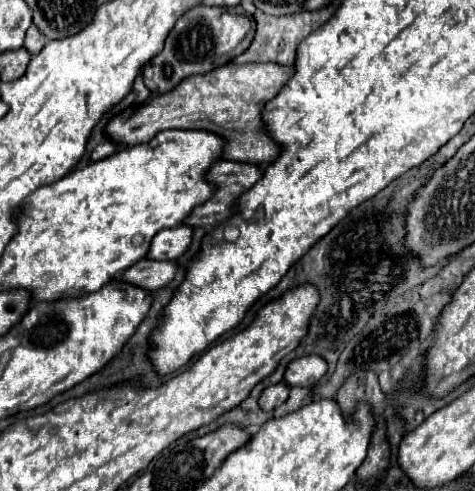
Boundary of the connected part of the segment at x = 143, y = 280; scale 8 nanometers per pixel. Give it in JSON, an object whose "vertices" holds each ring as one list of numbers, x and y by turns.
{"vertices":[[142,258,140,262,136,262,132,268,128,268,122,274,122,280,134,282,136,286,140,286,144,290,156,292,156,290,164,288,166,284,170,284,176,272,178,272,178,264,172,260]]}

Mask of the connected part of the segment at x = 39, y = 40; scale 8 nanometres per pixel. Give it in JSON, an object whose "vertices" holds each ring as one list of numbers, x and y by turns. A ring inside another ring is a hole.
{"vertices":[[30,26,30,28,28,28,26,40,24,40,24,48,26,48,32,56,38,54,38,52,44,48,46,42,48,42,48,40,40,34,40,30,36,30,36,26]]}

